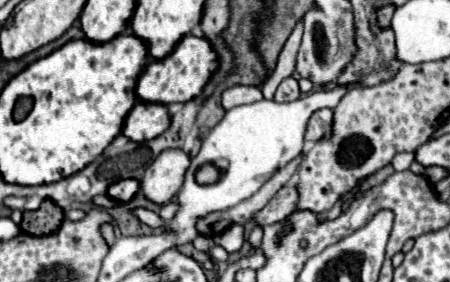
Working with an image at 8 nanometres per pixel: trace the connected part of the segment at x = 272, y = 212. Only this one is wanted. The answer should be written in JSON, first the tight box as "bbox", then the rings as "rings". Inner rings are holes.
{"bbox":[254,184,296,226],"rings":[[[286,184],[260,212],[254,214],[254,220],[258,226],[274,224],[278,220],[284,220],[288,214],[292,214],[292,208],[296,208],[296,186]]]}

